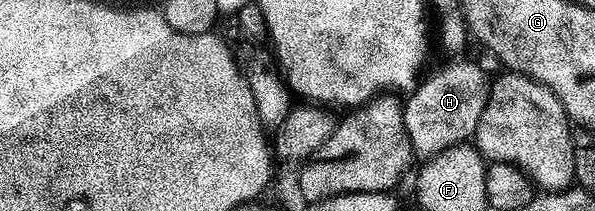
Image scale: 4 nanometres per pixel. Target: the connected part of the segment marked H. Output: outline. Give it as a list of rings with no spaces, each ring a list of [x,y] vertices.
[[[456,61],[421,80],[404,101],[404,122],[417,158],[438,155],[451,145],[463,145],[475,138],[478,119],[486,111],[492,81],[476,61]]]

